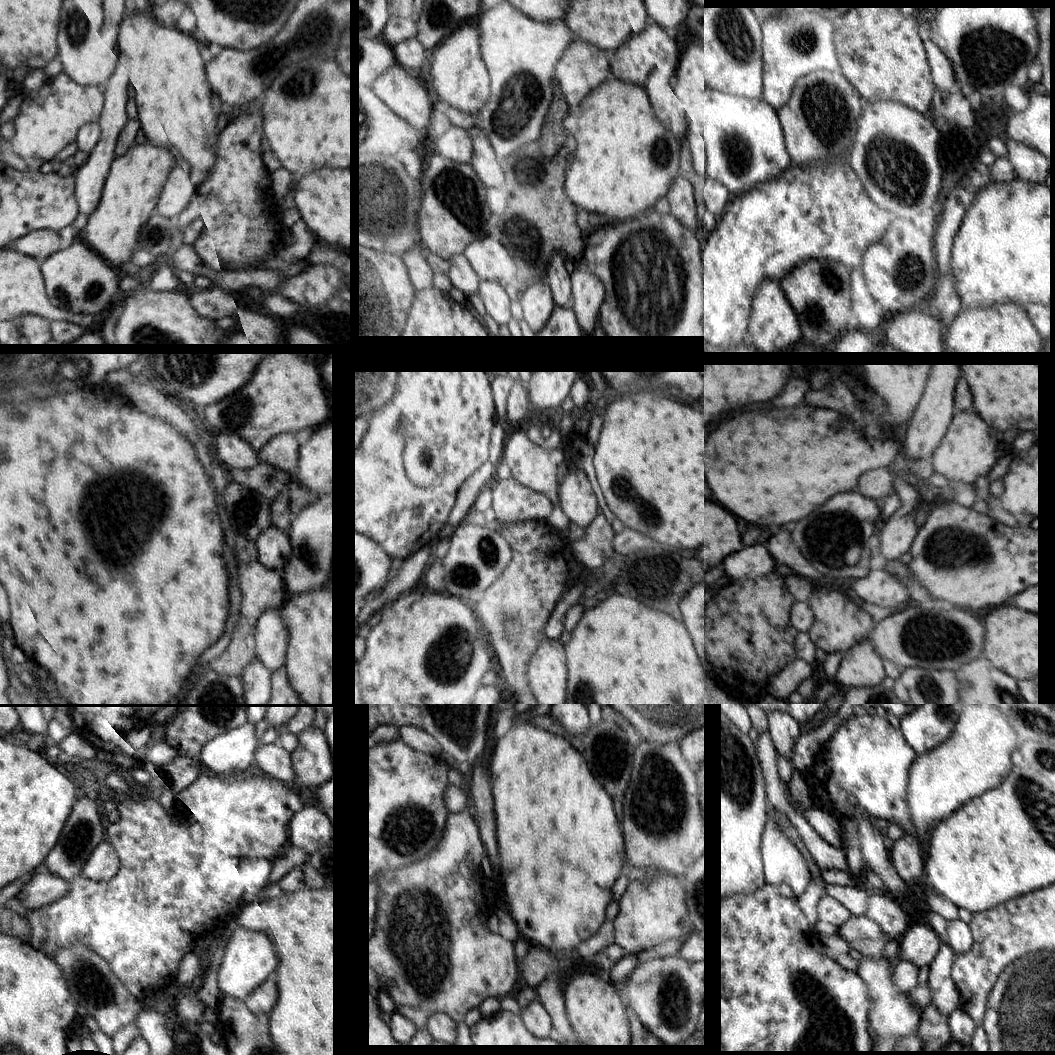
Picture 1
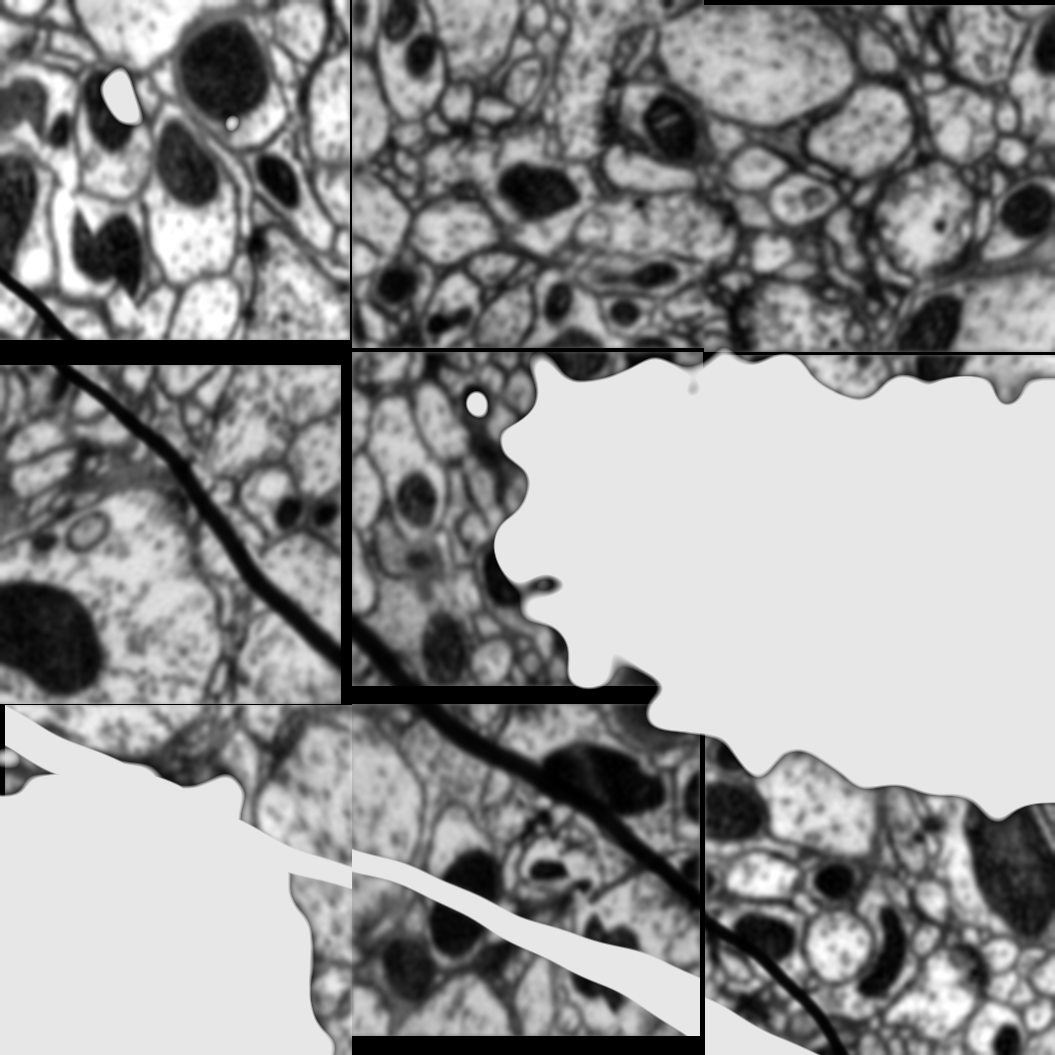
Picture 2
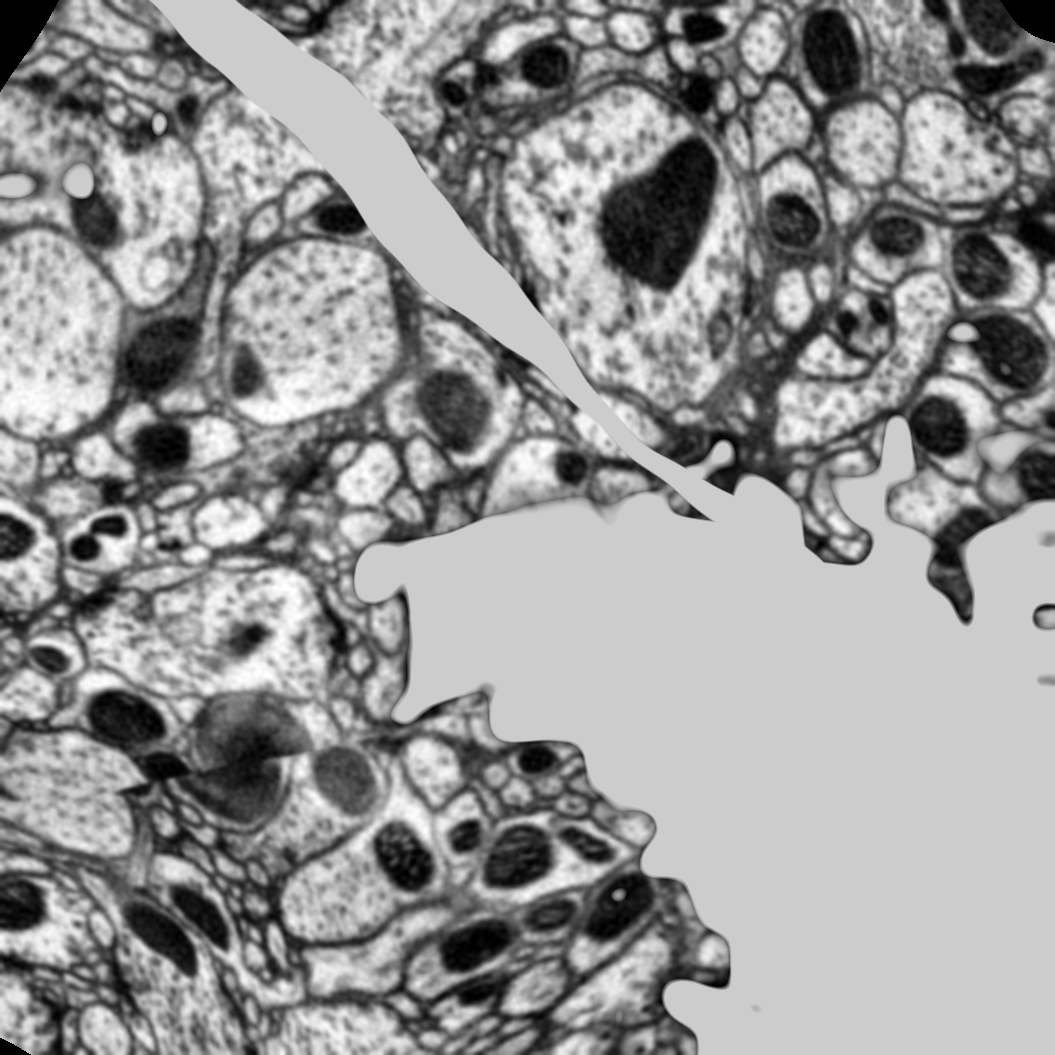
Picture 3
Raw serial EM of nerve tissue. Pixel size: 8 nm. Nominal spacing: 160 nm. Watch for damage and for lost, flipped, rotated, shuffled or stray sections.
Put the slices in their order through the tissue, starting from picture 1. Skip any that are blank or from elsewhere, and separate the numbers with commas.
1, 3, 2

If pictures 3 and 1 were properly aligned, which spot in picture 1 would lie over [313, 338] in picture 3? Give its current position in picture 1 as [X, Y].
[660, 460]

